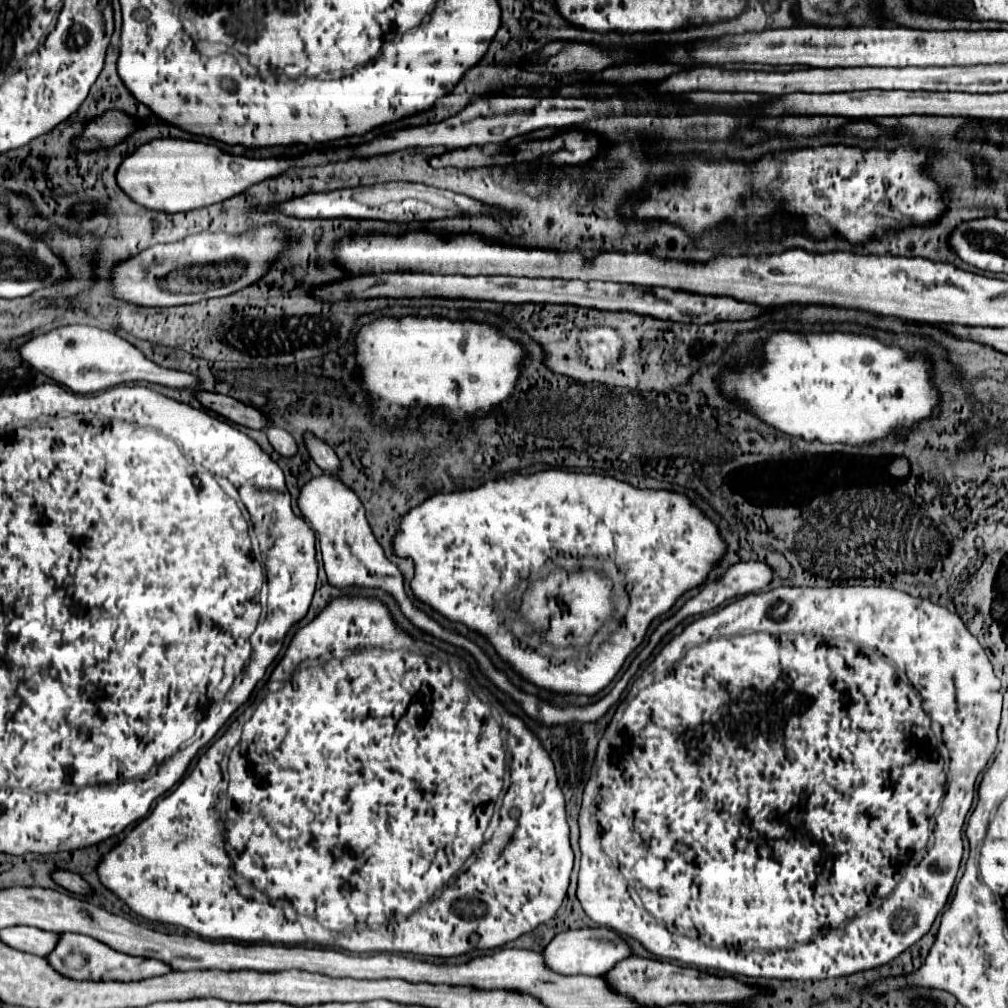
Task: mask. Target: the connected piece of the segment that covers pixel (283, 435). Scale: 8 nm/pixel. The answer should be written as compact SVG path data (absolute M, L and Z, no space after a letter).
M270 426L266 430L266 434L268 434L268 440L270 440L270 444L274 446L274 450L278 454L282 454L282 456L296 454L296 442L294 442L294 438L286 430L282 430L278 426Z

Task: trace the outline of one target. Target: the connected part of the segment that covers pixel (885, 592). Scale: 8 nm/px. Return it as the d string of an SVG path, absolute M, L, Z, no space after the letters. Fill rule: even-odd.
M780 586L768 592L758 592L758 594L746 594L742 598L736 598L734 602L726 604L724 608L718 608L710 614L704 614L702 618L690 622L680 634L676 634L662 650L660 654L650 662L650 666L643 670L643 673L637 678L626 698L621 702L622 708L616 710L606 732L600 742L598 742L598 752L592 764L592 774L588 778L588 786L584 788L582 796L582 810L580 810L580 850L582 850L582 860L580 860L580 876L578 876L578 900L582 904L582 910L586 916L598 924L606 926L622 936L638 940L650 954L668 960L678 960L682 964L700 968L700 970L722 970L726 974L734 976L748 976L748 978L776 978L776 980L826 980L826 978L838 978L838 976L850 976L856 972L872 970L878 966L884 966L898 958L906 948L916 944L924 934L930 932L936 916L944 910L948 896L952 892L958 864L962 858L962 828L966 820L968 810L974 800L974 786L978 780L978 774L986 768L994 748L996 748L996 730L1000 724L1000 710L1002 710L1002 684L994 674L994 668L984 654L982 646L978 640L970 634L970 630L964 626L958 614L950 612L944 606L932 604L926 598L914 598L910 594L904 594L894 588L880 588L880 586L830 586L830 588L810 588L810 586ZM914 690L920 694L920 698L914 698ZM924 698L924 706L928 706L928 714L936 718L936 722L946 722L948 732L942 732L942 740L950 752L950 768L952 776L944 772L944 764L940 760L934 760L930 756L930 746L928 746L928 732L930 732L930 716L924 712L916 712L916 700ZM940 808L940 814L936 816L936 830L930 830L930 818L936 814ZM930 836L936 836L936 842L928 846Z

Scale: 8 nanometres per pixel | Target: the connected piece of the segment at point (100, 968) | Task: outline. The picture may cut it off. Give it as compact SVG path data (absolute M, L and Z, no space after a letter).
M72 932L60 934L60 942L56 942L52 954L48 954L46 960L58 974L64 974L66 978L72 978L72 980L128 982L128 980L144 980L144 978L152 978L152 976L160 976L160 974L170 972L170 968L160 960L128 956L128 954L122 954L122 952L108 948L106 944L102 944L90 936L72 934Z

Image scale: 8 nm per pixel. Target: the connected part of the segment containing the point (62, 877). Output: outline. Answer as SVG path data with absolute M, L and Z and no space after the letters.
M54 870L50 876L52 876L52 880L54 880L58 886L66 888L68 892L74 892L74 894L90 894L90 886L88 886L78 874L74 874L74 872Z

